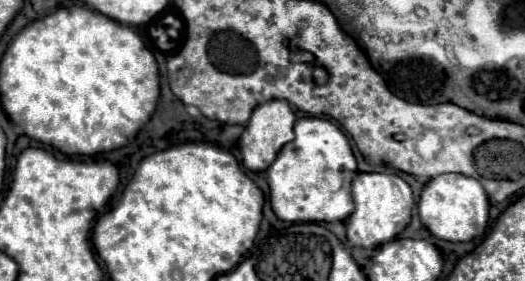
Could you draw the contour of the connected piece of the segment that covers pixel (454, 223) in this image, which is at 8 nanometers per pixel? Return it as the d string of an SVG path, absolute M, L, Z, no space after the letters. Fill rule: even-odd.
M443 173L433 177L421 191L419 197L419 217L421 223L443 241L471 241L481 237L487 229L489 219L489 199L481 183L473 177L461 173Z

